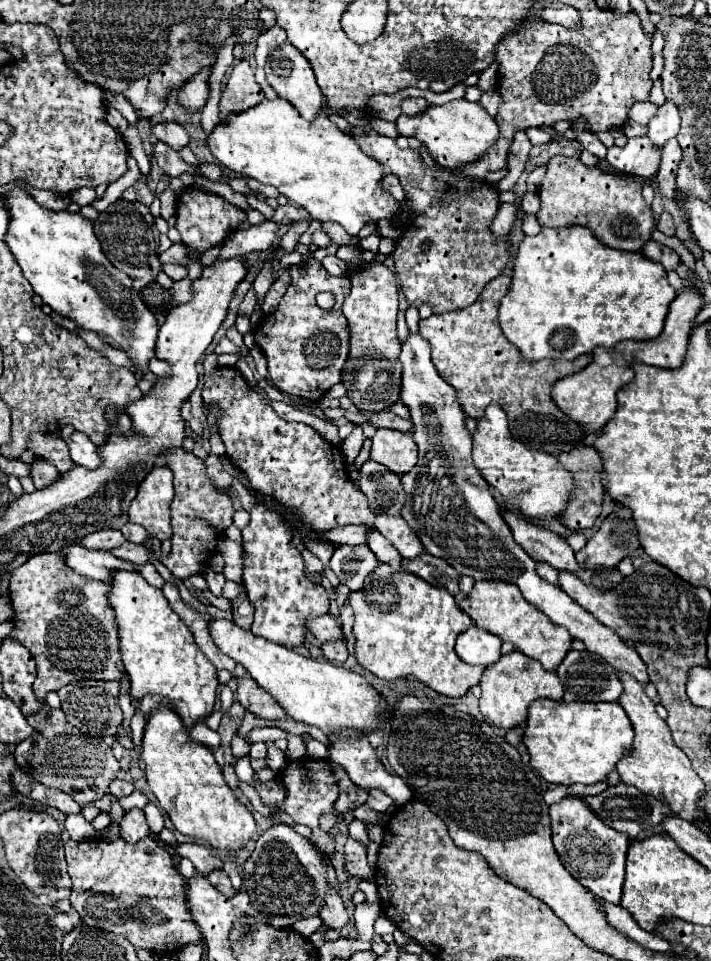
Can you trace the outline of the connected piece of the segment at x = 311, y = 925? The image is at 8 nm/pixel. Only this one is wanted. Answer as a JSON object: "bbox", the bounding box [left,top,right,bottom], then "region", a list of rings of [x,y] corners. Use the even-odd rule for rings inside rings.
{"bbox":[291,918,317,936],"region":[[[305,918],[305,920],[299,920],[293,924],[291,929],[295,930],[295,932],[299,932],[301,936],[311,936],[315,930],[317,930],[317,918]]]}

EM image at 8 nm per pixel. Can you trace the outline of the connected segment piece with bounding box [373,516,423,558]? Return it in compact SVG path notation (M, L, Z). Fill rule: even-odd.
M375 516L375 530L379 530L403 558L415 558L423 552L419 538L407 528L401 516Z

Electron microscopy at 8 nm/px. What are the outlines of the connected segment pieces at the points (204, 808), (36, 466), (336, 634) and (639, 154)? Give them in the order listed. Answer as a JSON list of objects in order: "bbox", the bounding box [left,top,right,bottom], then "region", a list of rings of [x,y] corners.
[{"bbox":[139,706,255,852],"region":[[[159,706],[149,716],[139,758],[145,764],[151,792],[181,834],[209,840],[211,846],[221,852],[237,852],[251,840],[255,832],[253,814],[235,800],[231,788],[223,780],[213,752],[191,740],[183,720],[171,708]]]},{"bbox":[29,456,57,488],"region":[[[35,456],[35,460],[31,462],[29,476],[31,476],[35,488],[47,488],[47,484],[51,484],[51,480],[55,480],[57,468],[53,464],[49,464],[47,460]]]},{"bbox":[305,614,343,642],"region":[[[329,614],[325,616],[317,616],[317,618],[307,618],[305,620],[305,628],[307,632],[311,632],[319,642],[327,642],[327,640],[337,640],[343,636],[341,626],[337,626],[337,620]]]},{"bbox":[607,138,661,178],"region":[[[629,138],[627,144],[623,148],[613,146],[607,152],[607,162],[629,174],[629,176],[637,176],[637,178],[653,178],[659,170],[661,164],[661,150],[647,138]]]}]

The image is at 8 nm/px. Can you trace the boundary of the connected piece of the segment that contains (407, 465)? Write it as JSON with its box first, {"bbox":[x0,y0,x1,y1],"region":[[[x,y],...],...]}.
{"bbox":[371,428,417,474],"region":[[[381,428],[371,442],[371,460],[395,474],[407,474],[417,464],[417,444],[411,434]]]}

